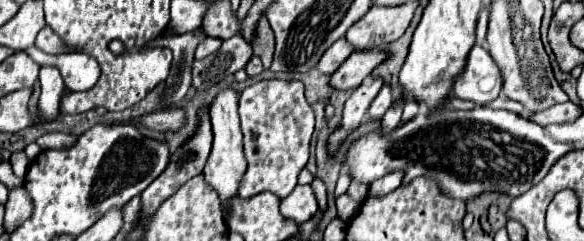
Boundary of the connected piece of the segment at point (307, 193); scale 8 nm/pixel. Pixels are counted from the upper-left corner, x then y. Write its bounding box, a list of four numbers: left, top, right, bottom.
[280,184,318,224]

